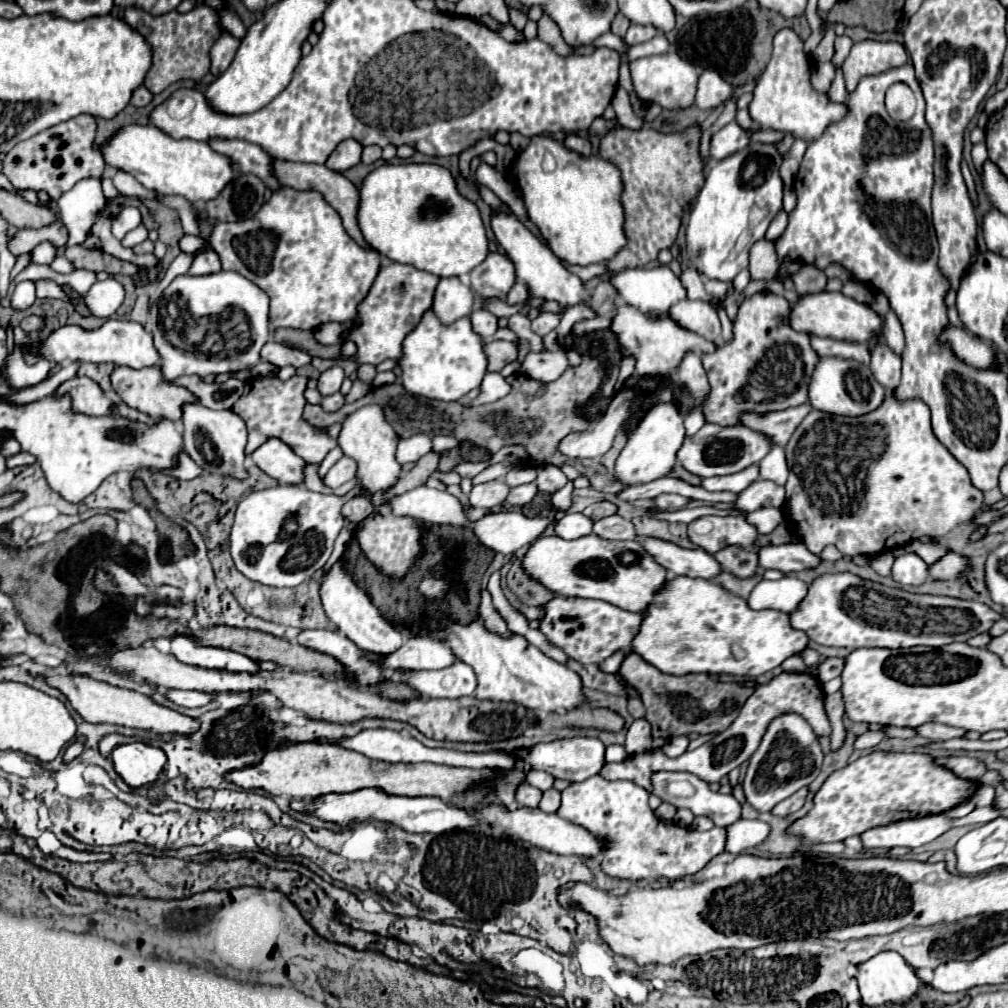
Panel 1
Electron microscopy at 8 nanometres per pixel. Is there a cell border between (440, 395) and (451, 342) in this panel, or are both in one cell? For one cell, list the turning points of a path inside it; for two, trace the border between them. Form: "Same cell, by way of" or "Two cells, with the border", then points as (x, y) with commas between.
Same cell, by way of (445, 369)

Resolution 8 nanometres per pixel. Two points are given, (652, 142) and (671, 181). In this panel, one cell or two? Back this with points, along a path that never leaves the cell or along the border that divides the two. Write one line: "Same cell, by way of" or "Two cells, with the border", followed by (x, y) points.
Same cell, by way of (648, 151)

